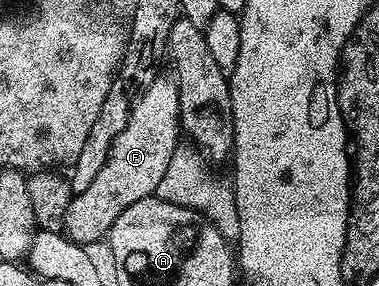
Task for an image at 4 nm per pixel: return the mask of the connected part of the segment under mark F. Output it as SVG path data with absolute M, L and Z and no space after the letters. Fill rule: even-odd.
M158 76L156 80L141 91L131 108L131 116L127 120L127 128L115 136L109 149L107 160L95 180L87 184L85 190L76 191L66 208L63 230L72 242L90 244L108 235L110 228L119 220L119 216L135 200L152 198L159 188L159 180L163 180L163 172L167 172L167 164L171 164L171 156L177 150L182 137L181 105L177 91L176 77Z

